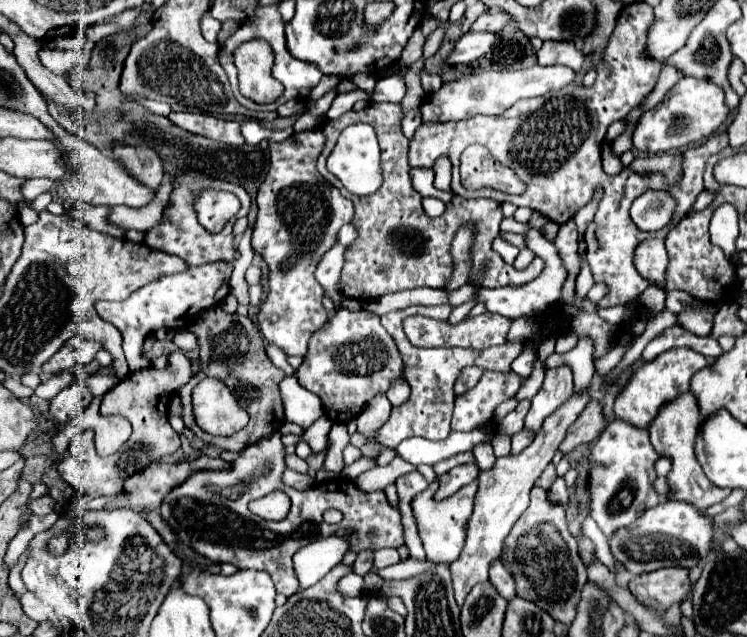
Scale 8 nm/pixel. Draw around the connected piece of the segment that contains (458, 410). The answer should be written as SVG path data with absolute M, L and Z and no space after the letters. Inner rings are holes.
M485 371L478 384L457 396L454 403L451 430L469 432L493 418L495 408L513 398L525 382L523 376L513 372Z

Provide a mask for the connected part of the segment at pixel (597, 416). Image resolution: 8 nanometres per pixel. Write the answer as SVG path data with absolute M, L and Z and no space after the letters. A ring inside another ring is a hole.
M591 400L587 408L579 414L579 418L571 424L571 428L565 434L565 440L559 446L561 454L569 454L579 444L589 444L597 438L597 434L605 428L605 418L601 414L601 404Z

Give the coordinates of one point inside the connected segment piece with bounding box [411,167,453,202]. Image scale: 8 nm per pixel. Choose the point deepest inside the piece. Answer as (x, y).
(423, 178)

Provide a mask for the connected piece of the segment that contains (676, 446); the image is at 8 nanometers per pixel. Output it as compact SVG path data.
M685 392L683 396L679 396L679 400L673 400L671 404L667 404L667 408L663 408L663 412L659 412L659 416L655 418L655 424L651 424L649 428L649 434L651 434L651 444L655 452L659 456L671 458L673 462L673 468L667 474L667 484L669 484L667 500L691 500L691 504L707 510L709 506L725 500L731 494L731 490L711 484L701 464L695 458L695 438L699 434L701 424L703 424L703 418L695 408L695 398L689 392Z

